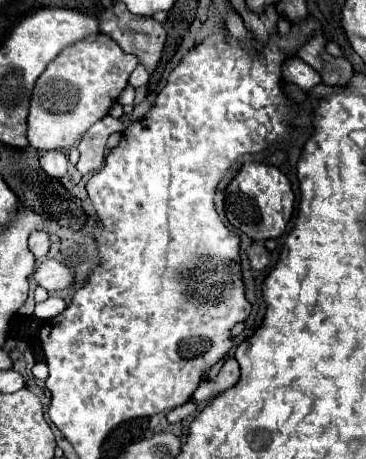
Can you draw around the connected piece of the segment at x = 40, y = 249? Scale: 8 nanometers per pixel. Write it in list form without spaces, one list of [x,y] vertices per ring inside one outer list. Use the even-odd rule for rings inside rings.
[[[33,231],[29,235],[29,249],[31,249],[31,253],[37,259],[45,257],[47,251],[49,251],[49,233],[45,233],[45,231]]]

